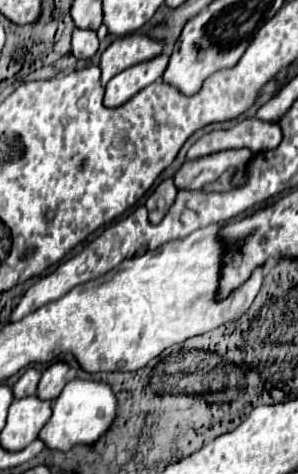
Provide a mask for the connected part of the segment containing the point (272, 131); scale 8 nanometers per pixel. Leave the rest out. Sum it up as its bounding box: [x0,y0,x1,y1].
[188,117,282,160]

